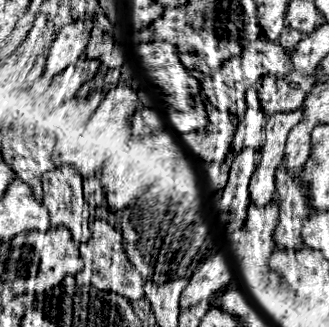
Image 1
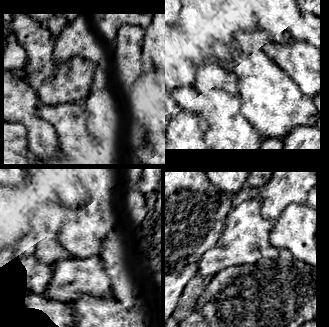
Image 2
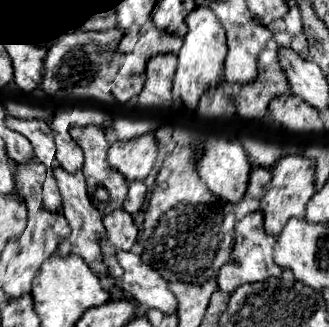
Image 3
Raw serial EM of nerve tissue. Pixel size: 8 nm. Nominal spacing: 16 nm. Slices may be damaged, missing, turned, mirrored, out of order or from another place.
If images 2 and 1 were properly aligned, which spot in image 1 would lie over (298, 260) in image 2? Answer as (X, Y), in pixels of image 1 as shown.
(59, 285)

